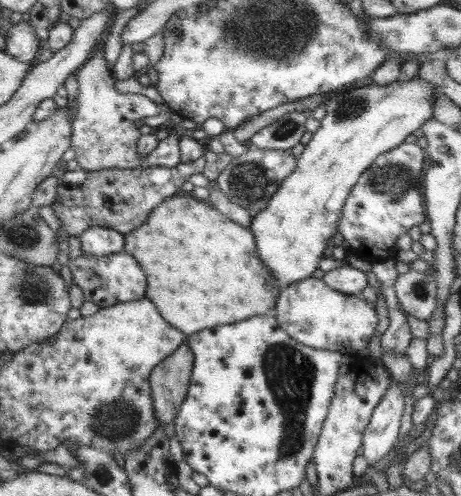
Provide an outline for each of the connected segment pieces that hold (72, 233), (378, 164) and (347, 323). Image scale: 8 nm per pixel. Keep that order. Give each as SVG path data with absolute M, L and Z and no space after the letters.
M203 159L180 162L174 168L148 167L146 165L130 169L102 169L88 172L77 168L66 171L57 184L57 197L51 204L54 216L60 220L57 239L68 241L80 237L90 226L100 226L116 230L126 235L144 224L152 209L169 196L176 195L182 184L192 174L204 170Z
M400 143L396 148L380 154L351 188L342 208L338 231L348 242L355 256L371 262L395 258L397 239L412 226L427 221L422 194L425 149L416 143Z
M315 277L304 278L285 287L280 286L273 315L294 340L312 348L333 351L347 345L356 352L368 350L367 344L378 325L375 306L368 304L360 294L348 295L338 292L322 279Z

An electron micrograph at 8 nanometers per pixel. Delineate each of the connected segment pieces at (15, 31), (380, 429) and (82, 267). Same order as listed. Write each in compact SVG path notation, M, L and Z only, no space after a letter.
M26 21L12 25L3 51L20 62L35 62L41 51L39 39L32 26Z
M392 382L364 429L361 447L369 468L382 463L398 443L404 405L404 386Z
M126 250L114 252L110 256L92 256L82 254L69 261L66 268L70 269L76 286L80 288L86 301L98 304L100 308L109 307L116 303L140 300L146 292L146 276L142 268L136 264L132 254Z

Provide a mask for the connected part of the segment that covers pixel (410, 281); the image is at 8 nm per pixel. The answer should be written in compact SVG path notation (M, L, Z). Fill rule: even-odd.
M410 269L398 274L393 287L401 307L410 316L421 321L432 318L437 302L437 282L432 276Z

